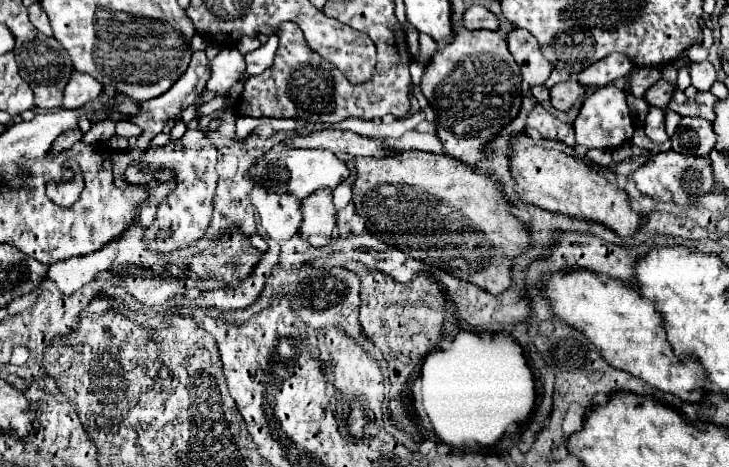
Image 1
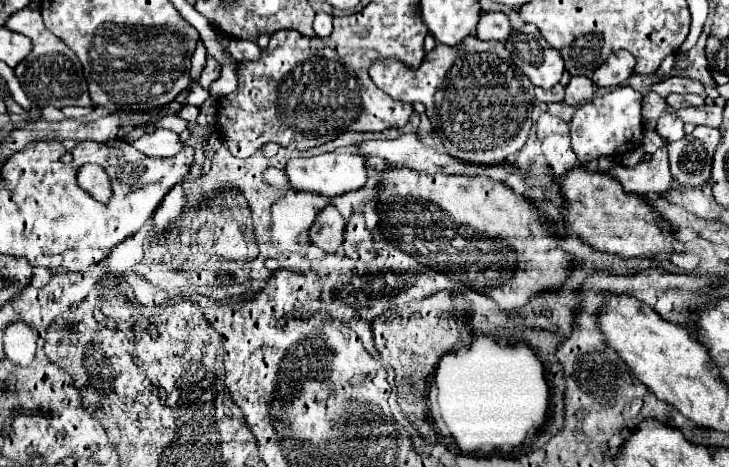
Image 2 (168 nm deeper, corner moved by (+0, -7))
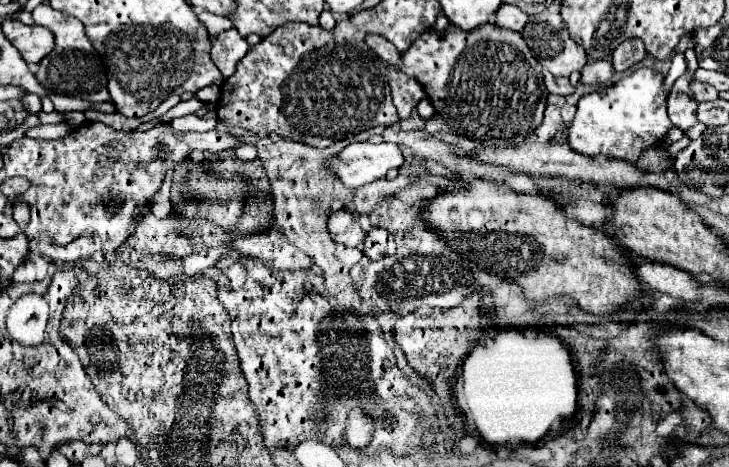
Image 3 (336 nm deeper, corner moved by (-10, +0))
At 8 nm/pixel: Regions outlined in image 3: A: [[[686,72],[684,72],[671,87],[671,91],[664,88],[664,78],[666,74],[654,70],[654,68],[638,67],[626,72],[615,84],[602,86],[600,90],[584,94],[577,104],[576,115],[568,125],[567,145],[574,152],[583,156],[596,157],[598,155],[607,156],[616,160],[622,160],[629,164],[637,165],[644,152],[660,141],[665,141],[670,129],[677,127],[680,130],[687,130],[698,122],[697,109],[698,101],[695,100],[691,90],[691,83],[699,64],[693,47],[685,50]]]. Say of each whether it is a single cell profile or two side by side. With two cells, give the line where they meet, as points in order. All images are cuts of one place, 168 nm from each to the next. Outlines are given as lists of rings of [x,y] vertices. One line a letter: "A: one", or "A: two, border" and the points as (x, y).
A: two, border (669, 92), (666, 101), (667, 116), (675, 126)

